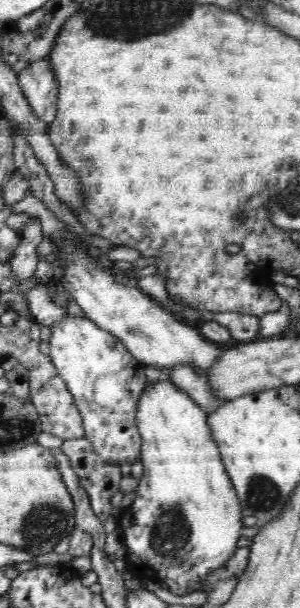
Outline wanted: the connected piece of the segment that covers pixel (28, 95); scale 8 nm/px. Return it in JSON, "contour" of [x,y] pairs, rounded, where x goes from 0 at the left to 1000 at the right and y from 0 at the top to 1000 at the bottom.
{"contour":[[[143,99],[103,102],[77,118],[57,120],[57,127],[100,179],[123,196],[153,202],[160,220],[193,178],[190,138],[170,110]]]}

